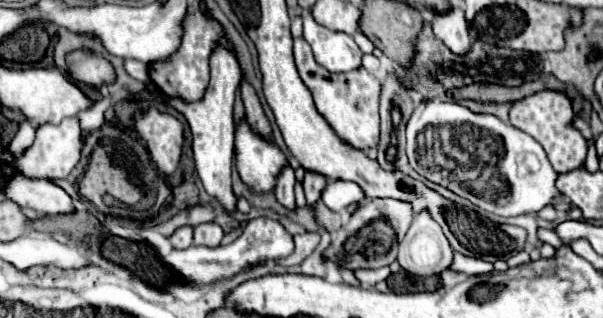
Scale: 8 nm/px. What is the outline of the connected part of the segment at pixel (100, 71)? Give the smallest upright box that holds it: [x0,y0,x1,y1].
[68,51,114,87]

